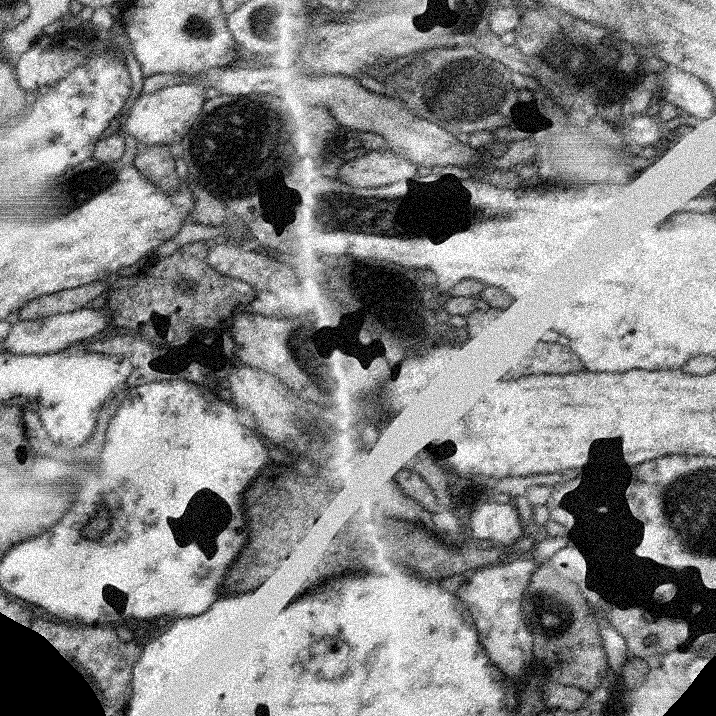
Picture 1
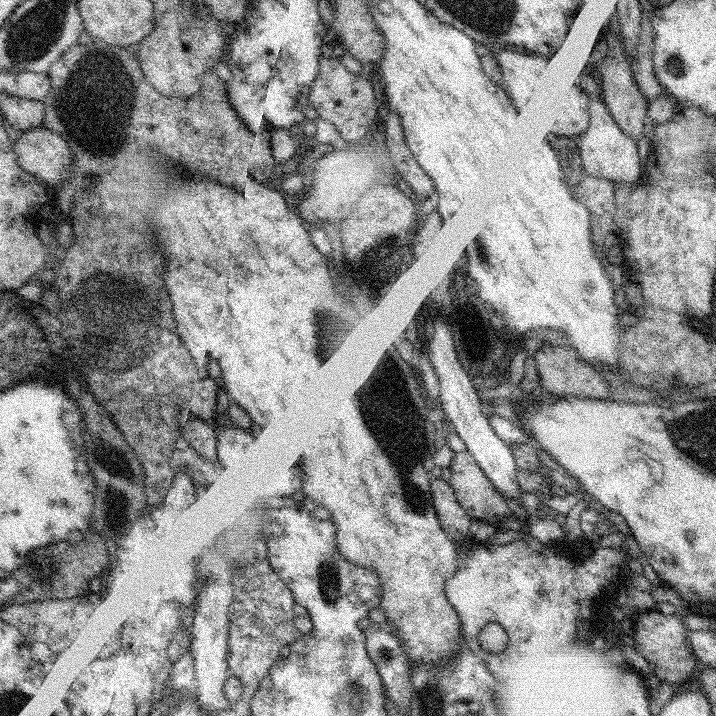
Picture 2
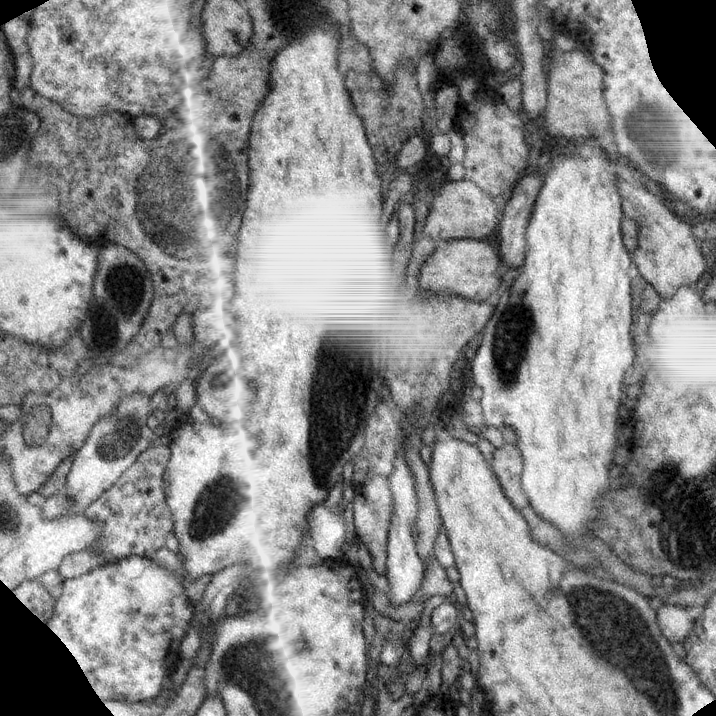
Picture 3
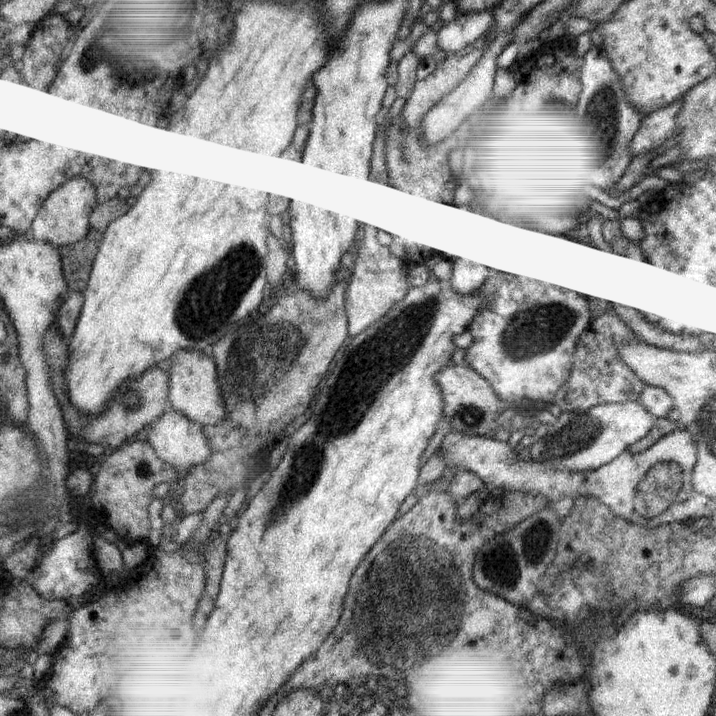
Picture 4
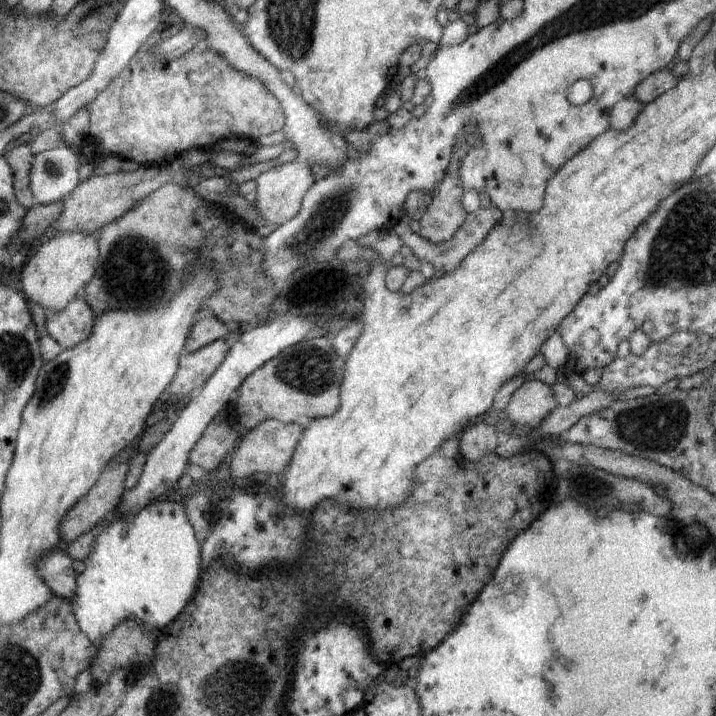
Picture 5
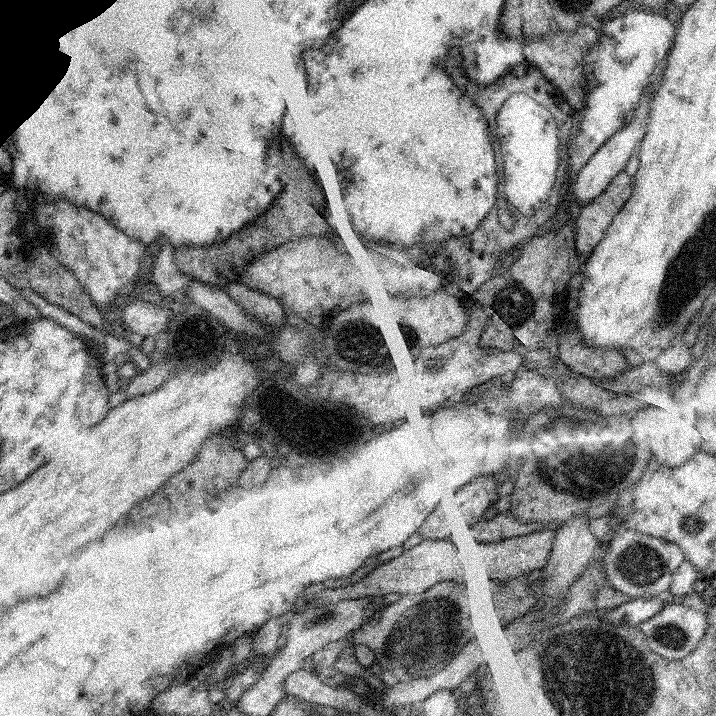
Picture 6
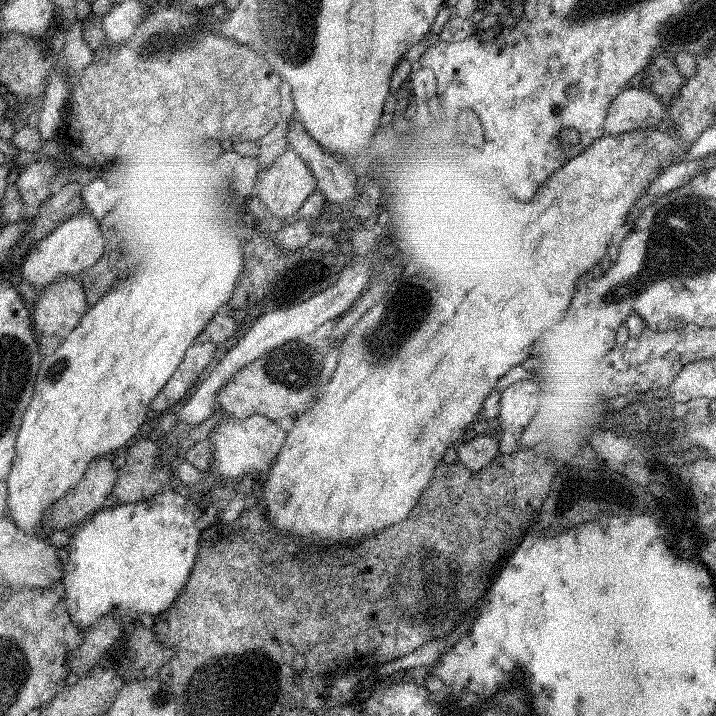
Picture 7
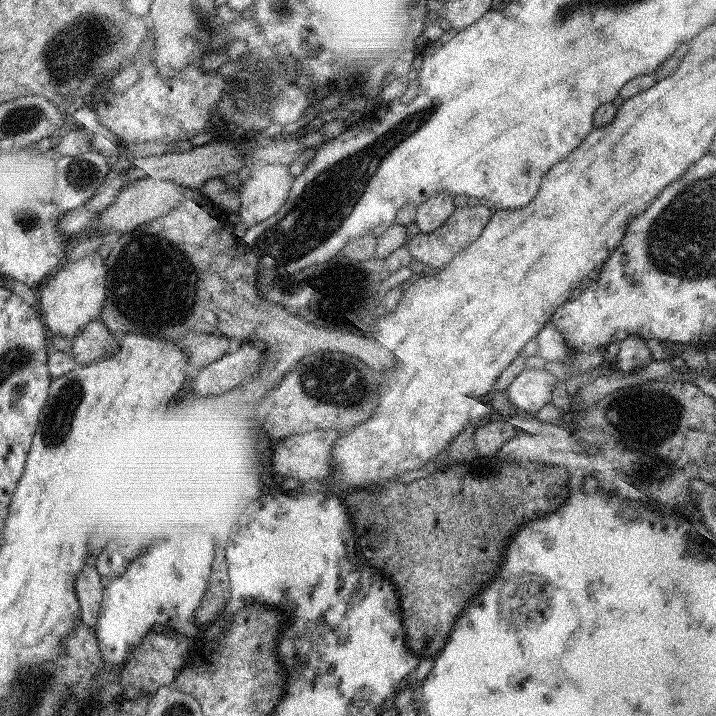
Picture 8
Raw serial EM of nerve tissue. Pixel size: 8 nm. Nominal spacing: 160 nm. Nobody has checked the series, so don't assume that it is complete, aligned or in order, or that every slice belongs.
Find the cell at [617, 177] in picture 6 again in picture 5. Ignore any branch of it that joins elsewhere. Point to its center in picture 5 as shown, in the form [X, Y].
[88, 512]

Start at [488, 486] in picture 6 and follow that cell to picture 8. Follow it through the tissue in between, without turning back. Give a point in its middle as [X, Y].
[269, 188]

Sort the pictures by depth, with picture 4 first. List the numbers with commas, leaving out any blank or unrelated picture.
4, 3, 2, 7, 5, 8, 1, 6

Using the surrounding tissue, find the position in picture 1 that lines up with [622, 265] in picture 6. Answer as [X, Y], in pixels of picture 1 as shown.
[82, 259]

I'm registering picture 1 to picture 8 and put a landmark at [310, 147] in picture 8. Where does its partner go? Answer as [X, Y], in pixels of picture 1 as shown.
[458, 166]

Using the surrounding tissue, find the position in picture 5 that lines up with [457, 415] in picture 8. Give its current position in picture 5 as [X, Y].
[445, 407]

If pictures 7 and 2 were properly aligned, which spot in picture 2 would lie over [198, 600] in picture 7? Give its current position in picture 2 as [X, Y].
[198, 116]

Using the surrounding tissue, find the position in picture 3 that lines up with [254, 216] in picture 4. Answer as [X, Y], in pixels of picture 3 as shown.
[523, 437]

